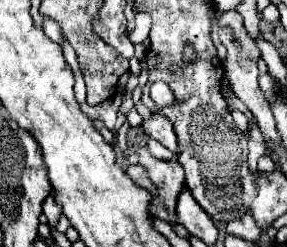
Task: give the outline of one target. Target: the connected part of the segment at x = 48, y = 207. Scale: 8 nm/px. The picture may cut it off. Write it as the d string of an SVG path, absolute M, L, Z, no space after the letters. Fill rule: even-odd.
M53 190L51 191L51 195L47 197L45 205L43 205L43 213L45 213L45 217L47 217L49 227L55 227L57 221L59 221L59 217L61 217L61 207L59 207L59 205L55 203L55 199L53 199Z

